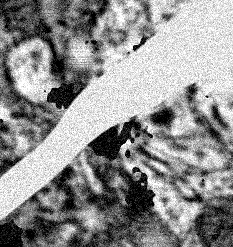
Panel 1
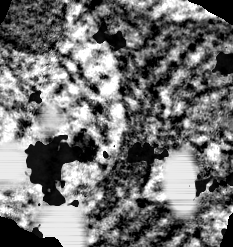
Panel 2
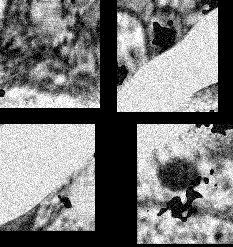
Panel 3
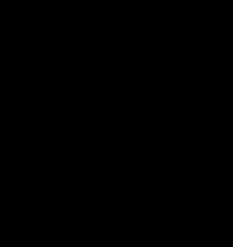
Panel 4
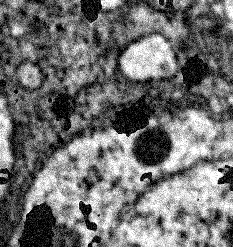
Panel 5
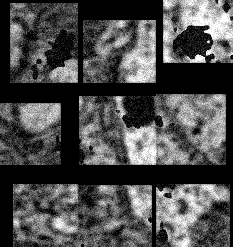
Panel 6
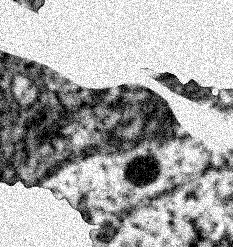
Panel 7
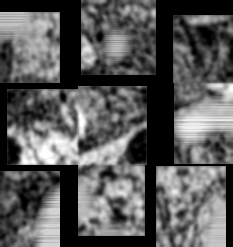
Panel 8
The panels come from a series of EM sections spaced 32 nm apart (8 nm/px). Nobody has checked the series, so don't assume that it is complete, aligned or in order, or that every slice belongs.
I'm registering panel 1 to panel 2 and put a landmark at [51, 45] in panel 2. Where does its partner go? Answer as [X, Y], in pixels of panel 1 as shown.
[209, 204]

